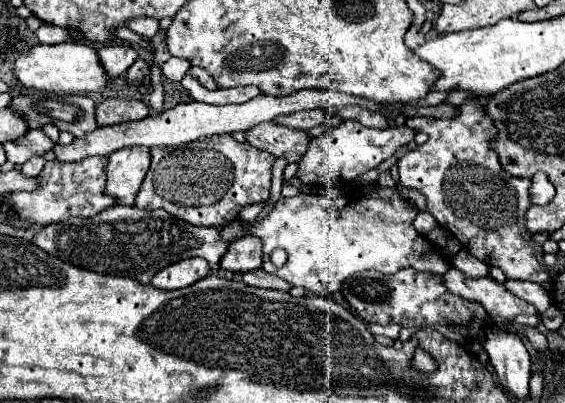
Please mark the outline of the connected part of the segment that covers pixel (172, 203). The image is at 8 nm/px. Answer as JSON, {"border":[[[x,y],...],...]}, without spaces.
{"border":[[[232,135],[208,137],[180,147],[152,147],[150,153],[152,153],[152,165],[136,195],[136,205],[140,209],[160,207],[190,225],[224,227],[240,215],[242,207],[264,203],[270,199],[270,169],[274,163],[274,155],[268,151],[260,151],[248,143],[238,143],[234,141]]]}

